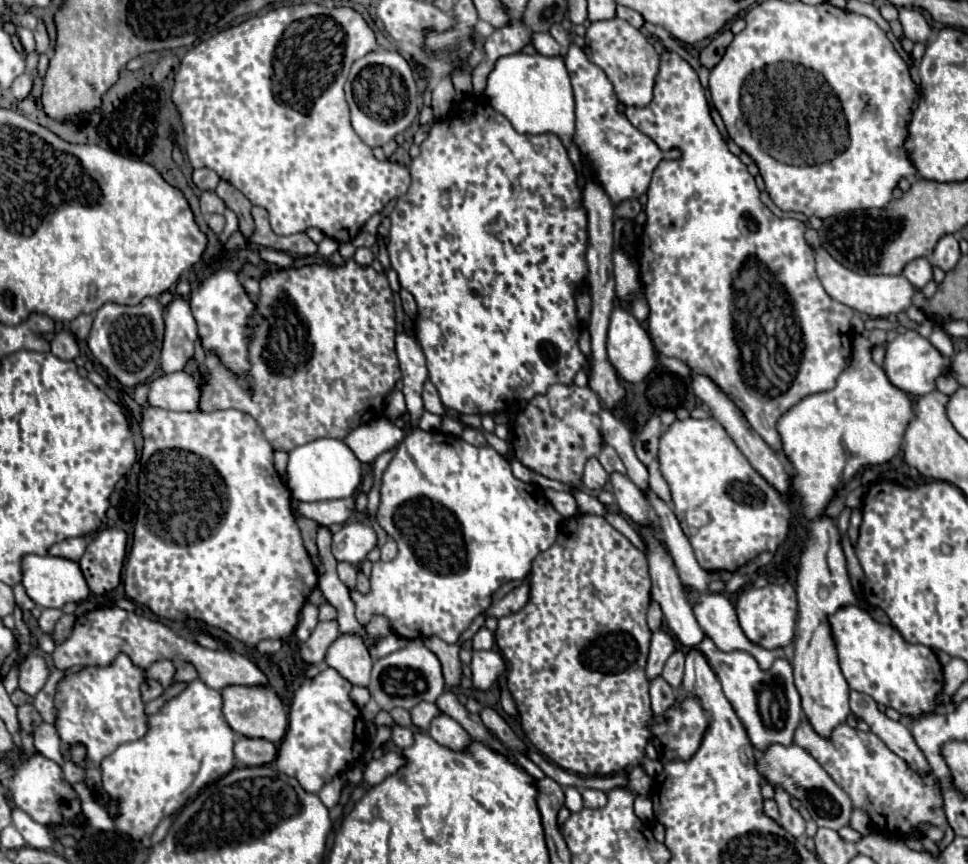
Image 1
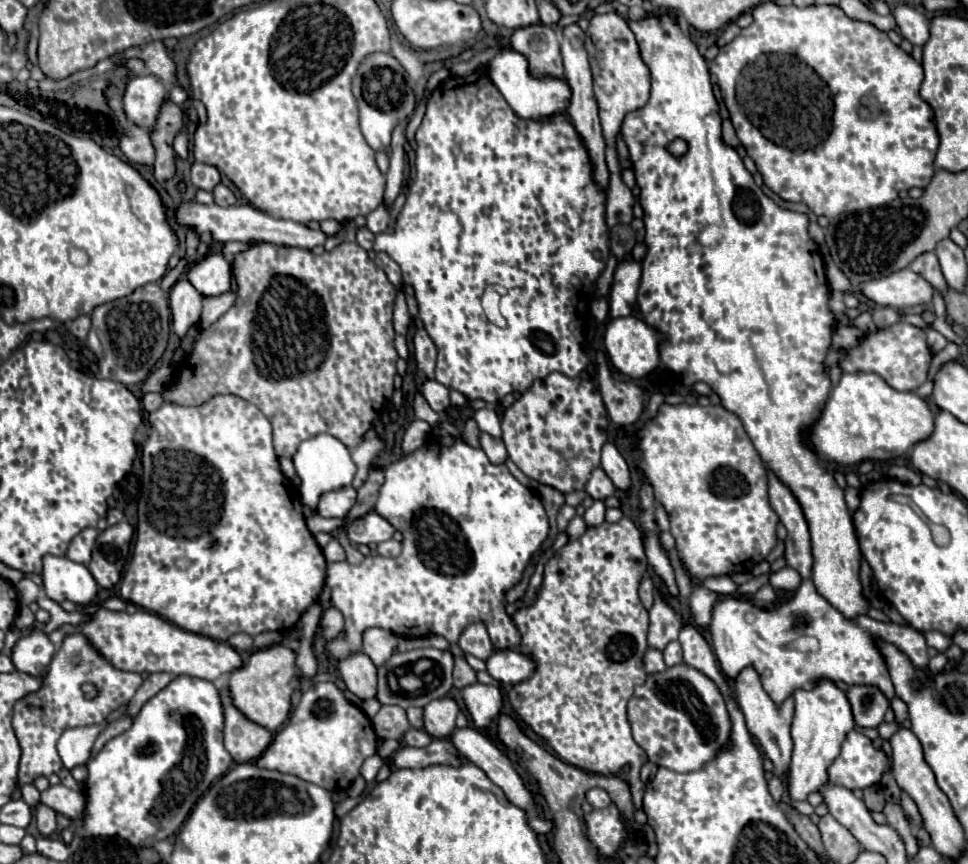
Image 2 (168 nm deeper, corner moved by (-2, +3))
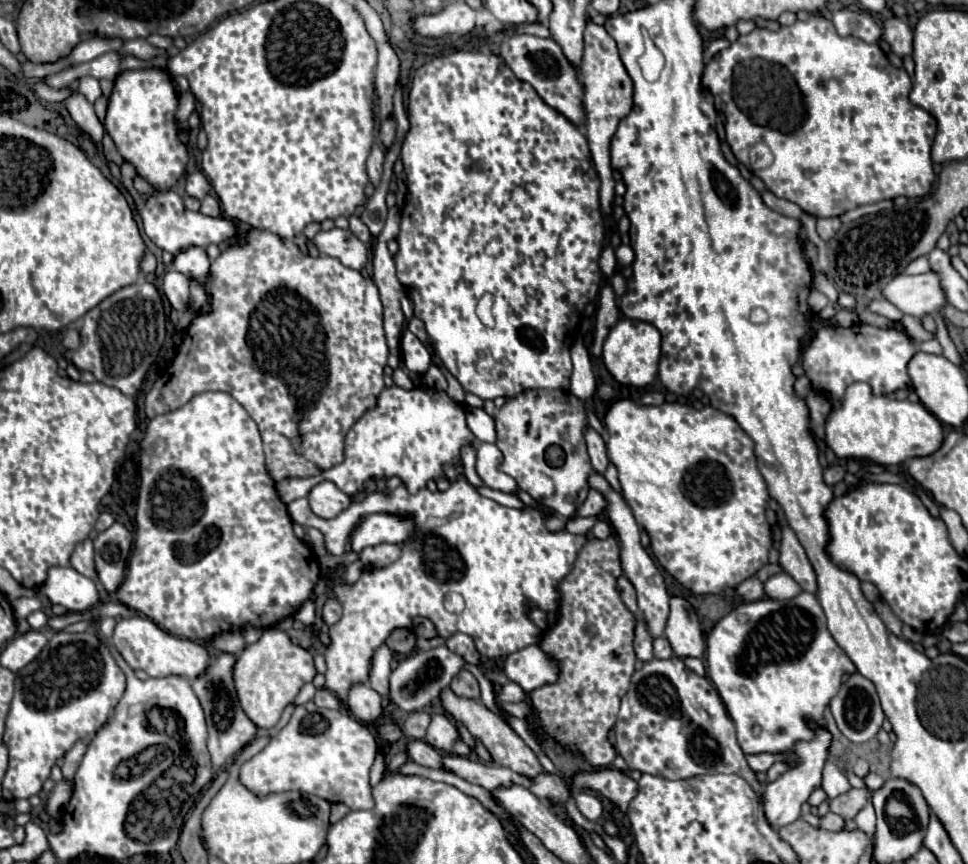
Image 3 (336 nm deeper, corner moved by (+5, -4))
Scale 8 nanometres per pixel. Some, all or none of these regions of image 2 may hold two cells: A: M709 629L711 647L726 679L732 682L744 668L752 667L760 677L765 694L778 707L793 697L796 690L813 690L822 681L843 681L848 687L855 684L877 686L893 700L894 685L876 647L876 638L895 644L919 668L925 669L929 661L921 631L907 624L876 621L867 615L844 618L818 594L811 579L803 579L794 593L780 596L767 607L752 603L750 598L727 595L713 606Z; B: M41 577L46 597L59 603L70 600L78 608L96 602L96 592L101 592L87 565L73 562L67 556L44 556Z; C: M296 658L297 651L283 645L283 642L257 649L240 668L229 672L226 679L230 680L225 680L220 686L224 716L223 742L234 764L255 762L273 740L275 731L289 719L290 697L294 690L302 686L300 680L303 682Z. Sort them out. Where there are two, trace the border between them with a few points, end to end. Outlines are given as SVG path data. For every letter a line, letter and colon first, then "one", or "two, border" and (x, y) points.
A: one
B: one
C: two, border (225, 682), (232, 702), (248, 718), (263, 725), (273, 734)

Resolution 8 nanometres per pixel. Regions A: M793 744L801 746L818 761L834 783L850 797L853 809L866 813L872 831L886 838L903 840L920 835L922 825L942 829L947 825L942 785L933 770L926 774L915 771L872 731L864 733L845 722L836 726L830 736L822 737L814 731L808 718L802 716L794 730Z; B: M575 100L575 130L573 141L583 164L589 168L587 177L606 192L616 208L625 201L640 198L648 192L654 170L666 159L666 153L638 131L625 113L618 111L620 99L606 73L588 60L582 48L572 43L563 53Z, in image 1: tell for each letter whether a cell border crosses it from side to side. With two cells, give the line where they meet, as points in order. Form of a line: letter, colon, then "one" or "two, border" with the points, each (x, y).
A: one
B: one

